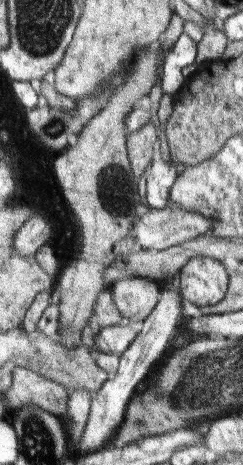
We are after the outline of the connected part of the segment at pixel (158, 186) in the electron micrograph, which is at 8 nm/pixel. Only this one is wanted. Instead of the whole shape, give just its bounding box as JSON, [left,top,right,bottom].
[143,162,180,209]

